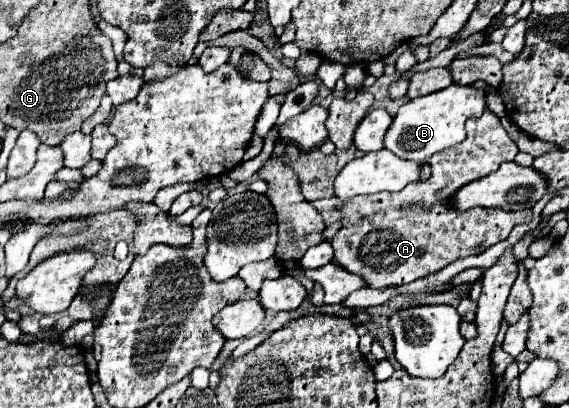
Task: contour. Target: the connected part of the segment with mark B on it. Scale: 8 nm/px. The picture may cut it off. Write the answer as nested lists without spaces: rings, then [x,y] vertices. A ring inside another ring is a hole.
[[[457,83],[447,89],[411,99],[399,107],[393,117],[391,127],[385,133],[385,149],[393,151],[401,159],[427,163],[431,155],[449,149],[465,139],[465,121],[469,117],[479,117],[485,109],[485,93],[471,87],[461,87]]]

